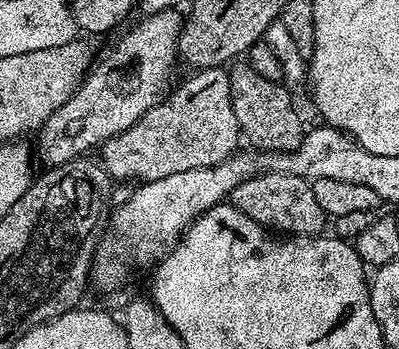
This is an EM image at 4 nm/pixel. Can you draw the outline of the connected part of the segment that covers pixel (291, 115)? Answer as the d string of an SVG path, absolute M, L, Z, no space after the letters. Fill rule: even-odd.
M240 63L231 69L230 88L241 137L261 152L295 152L304 141L306 124L300 121L300 112L292 101L293 93L281 82L270 82L251 64Z

